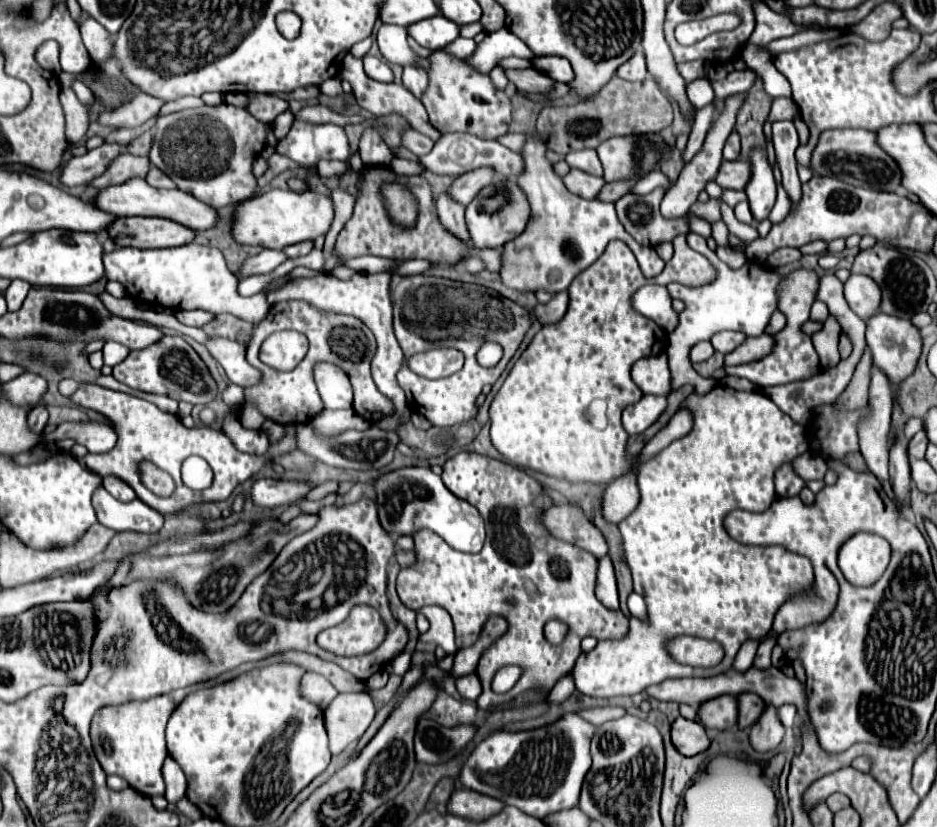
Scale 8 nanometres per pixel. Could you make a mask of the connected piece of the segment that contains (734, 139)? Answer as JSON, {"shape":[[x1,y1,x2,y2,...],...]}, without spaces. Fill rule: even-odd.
{"shape":[[732,132,724,144,724,160,736,160,740,156,740,136]]}

